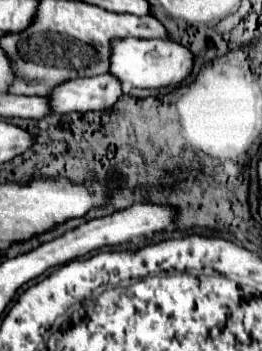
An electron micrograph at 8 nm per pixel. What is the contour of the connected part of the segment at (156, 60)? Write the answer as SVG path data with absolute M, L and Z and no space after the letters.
M122 38L110 42L110 68L108 72L122 82L126 88L164 88L178 86L192 70L192 54L188 48L182 48L176 42L166 38L158 40L138 40Z

